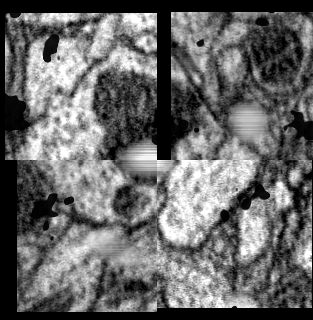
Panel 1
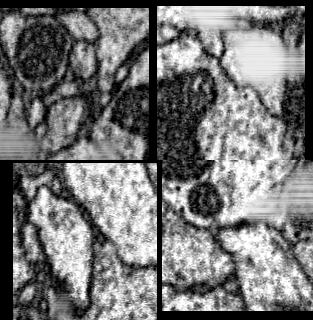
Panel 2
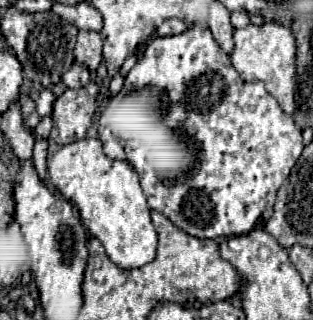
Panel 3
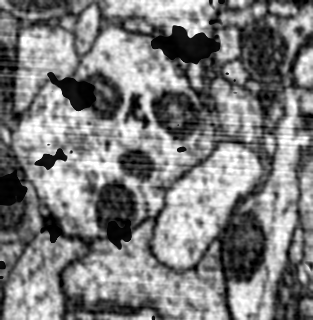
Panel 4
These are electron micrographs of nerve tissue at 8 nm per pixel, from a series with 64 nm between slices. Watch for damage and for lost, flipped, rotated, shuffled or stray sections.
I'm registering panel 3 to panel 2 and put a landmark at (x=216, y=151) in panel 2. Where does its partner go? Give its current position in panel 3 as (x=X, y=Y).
(x=224, y=145)

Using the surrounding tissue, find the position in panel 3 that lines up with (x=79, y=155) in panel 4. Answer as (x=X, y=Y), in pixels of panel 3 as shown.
(x=233, y=155)

